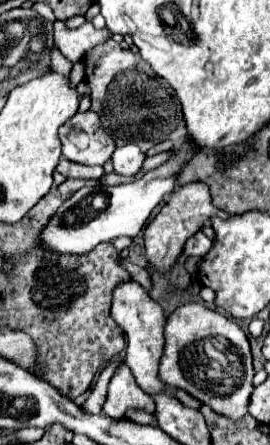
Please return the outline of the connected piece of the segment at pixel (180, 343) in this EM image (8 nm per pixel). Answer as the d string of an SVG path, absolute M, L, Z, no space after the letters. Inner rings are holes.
M190 302L184 306L178 306L164 324L164 354L160 358L158 366L158 378L168 386L168 388L180 388L210 406L214 412L220 412L224 416L230 416L232 420L242 418L246 412L246 400L250 398L252 392L252 356L250 356L250 344L242 328L232 320L226 318L224 314L206 308L204 304ZM214 336L224 336L238 348L238 362L228 364L222 372L214 372L208 364L204 362L194 362L194 354L200 350L204 340L214 338Z

